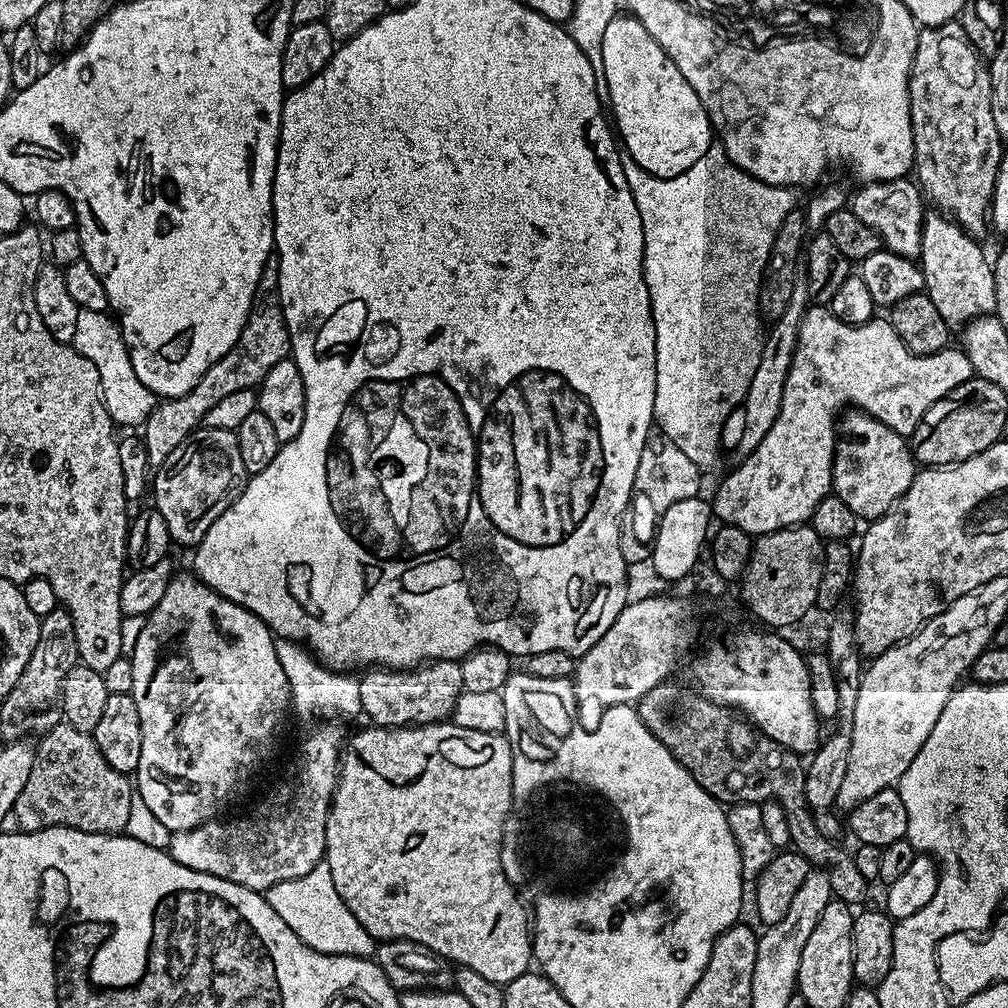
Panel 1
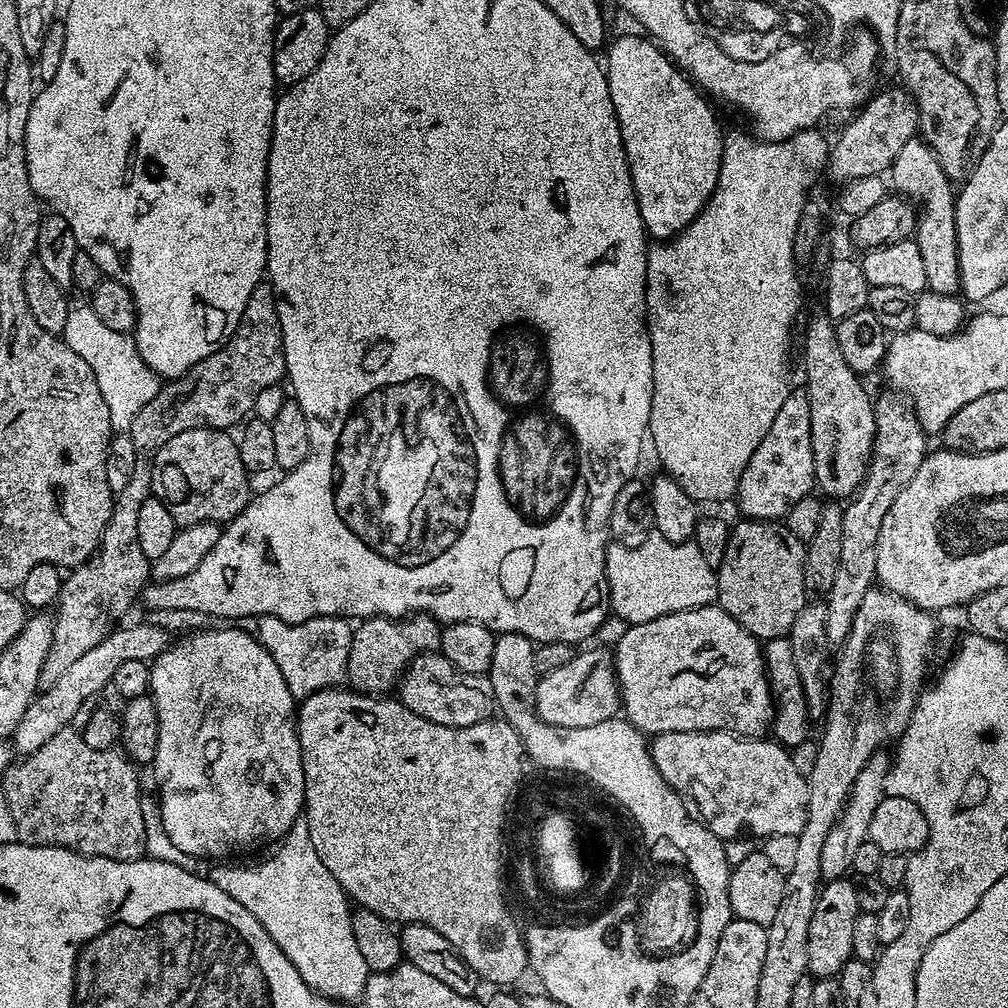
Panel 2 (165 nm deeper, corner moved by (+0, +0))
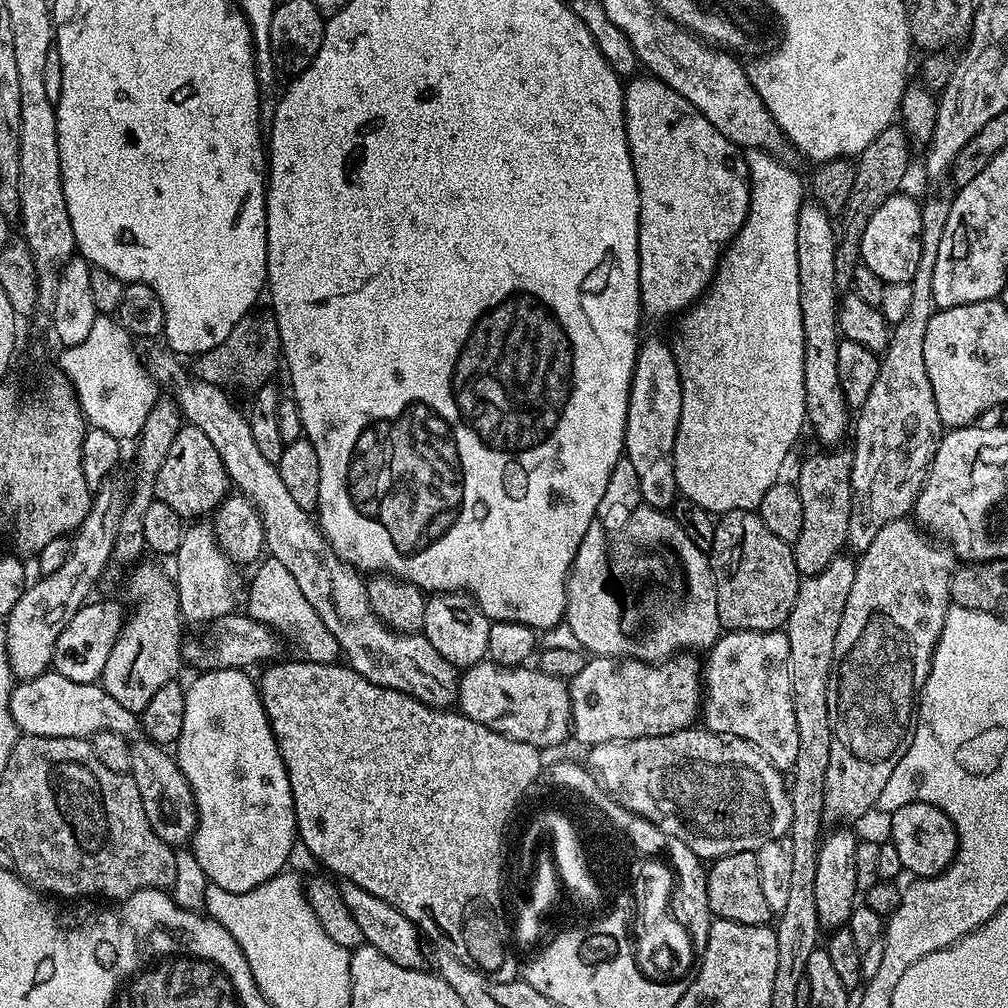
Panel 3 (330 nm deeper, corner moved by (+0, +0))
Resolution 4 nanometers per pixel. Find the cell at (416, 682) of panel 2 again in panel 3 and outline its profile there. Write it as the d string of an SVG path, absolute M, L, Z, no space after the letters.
M161 346L153 350L146 356L146 367L157 385L173 384L176 387L174 399L177 409L185 421L191 427L202 430L206 438L210 438L210 443L214 445L214 450L218 450L218 458L228 471L228 479L231 487L241 496L254 504L260 511L262 526L264 527L264 546L269 557L278 559L290 570L291 577L298 582L303 595L318 612L319 618L330 630L330 634L337 639L343 659L347 667L353 668L362 678L374 682L374 686L382 686L390 690L398 690L407 696L413 696L418 702L422 702L431 708L448 710L457 703L456 691L460 688L460 677L458 670L430 642L423 634L409 634L407 632L396 632L393 628L387 628L374 614L374 610L368 601L368 589L363 575L352 565L346 563L336 551L330 546L330 542L320 531L320 525L307 512L294 502L294 497L286 490L286 485L282 482L282 474L279 467L271 464L265 456L258 451L258 446L254 442L254 437L250 434L250 422L243 411L240 412L228 401L228 396L223 387L219 384L211 384L205 380L197 380L191 371L188 372L180 364L181 361L167 347Z

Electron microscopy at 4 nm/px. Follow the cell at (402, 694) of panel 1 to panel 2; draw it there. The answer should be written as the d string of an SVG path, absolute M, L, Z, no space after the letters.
M427 614L403 618L369 616L361 619L352 629L347 683L355 691L365 694L391 693L388 691L397 687L404 669L414 657L421 652L439 652L441 631L438 621Z

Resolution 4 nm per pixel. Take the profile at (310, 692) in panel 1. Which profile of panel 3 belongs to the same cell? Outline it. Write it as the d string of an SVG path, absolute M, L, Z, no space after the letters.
M269 556L256 567L258 568L252 578L250 590L248 592L247 589L246 592L245 613L259 624L272 627L283 637L289 636L303 659L314 661L316 664L335 663L341 655L337 639L330 634L318 612L307 601L298 582L291 577L290 570L278 559Z

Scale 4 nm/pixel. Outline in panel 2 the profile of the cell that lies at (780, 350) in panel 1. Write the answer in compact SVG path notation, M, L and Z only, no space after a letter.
M903 86L879 92L853 115L857 116L841 130L840 137L832 144L832 153L828 156L828 172L839 182L857 180L863 176L878 176L891 169L894 157L902 151L902 146L906 146L906 142L917 135L920 115L912 93Z

